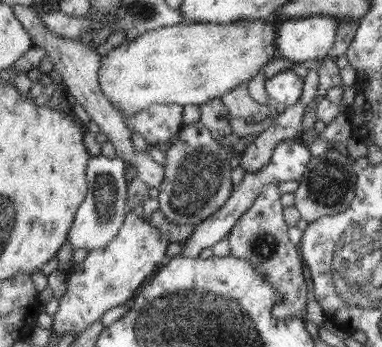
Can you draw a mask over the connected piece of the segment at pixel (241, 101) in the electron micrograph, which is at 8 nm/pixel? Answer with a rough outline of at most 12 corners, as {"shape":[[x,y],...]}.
{"shape":[[247,82],[222,95],[232,118],[259,123],[269,108],[250,96]]}

